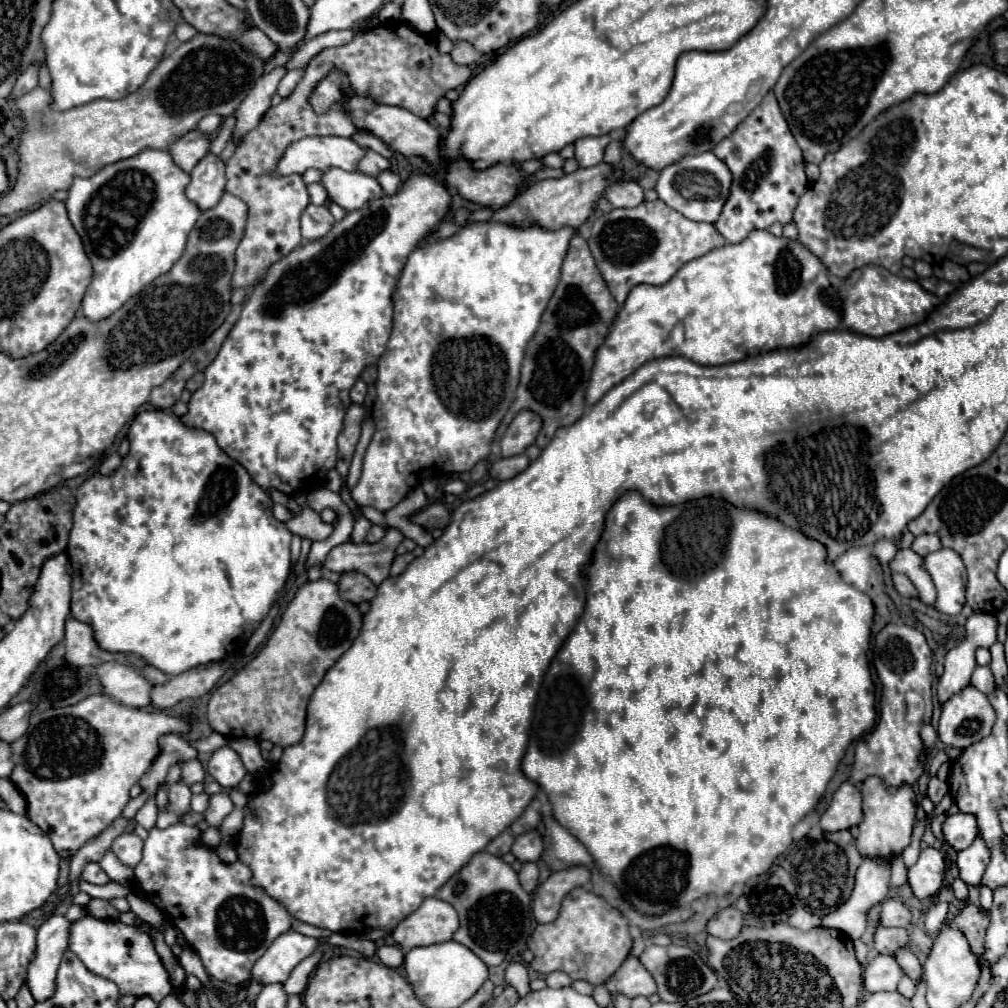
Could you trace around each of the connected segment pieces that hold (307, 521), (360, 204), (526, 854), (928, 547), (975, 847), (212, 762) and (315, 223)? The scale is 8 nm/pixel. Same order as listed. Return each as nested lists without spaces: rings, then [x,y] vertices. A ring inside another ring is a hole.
[[[299,495],[299,505],[303,507],[301,515],[291,517],[289,521],[285,521],[285,527],[291,533],[297,533],[297,535],[307,537],[311,541],[327,539],[329,537],[329,523],[319,519],[319,515],[307,505],[307,497],[305,495]]]
[[[337,167],[325,169],[319,181],[329,199],[341,205],[345,211],[355,211],[367,207],[367,201],[381,197],[383,189],[375,177],[361,171],[343,171]]]
[[[527,831],[519,837],[515,837],[515,843],[511,847],[511,853],[521,861],[521,863],[527,863],[527,861],[537,861],[543,853],[543,839],[537,831]]]
[[[919,535],[919,537],[915,537],[911,549],[913,549],[917,555],[925,557],[927,553],[933,553],[933,551],[939,551],[939,549],[941,549],[939,537],[935,537],[935,535]]]
[[[977,837],[971,843],[971,847],[957,853],[955,863],[957,863],[957,869],[959,869],[959,877],[967,885],[979,885],[989,859],[991,859],[991,849],[985,845],[985,841],[981,837]]]
[[[227,745],[213,753],[213,757],[207,763],[207,771],[223,789],[231,789],[239,785],[247,775],[247,769],[239,761],[239,755]]]
[[[307,205],[307,209],[301,213],[301,235],[305,241],[311,241],[315,237],[323,237],[327,229],[331,229],[333,217],[325,205]]]

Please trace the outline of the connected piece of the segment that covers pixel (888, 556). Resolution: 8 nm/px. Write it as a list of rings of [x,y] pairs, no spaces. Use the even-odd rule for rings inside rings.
[[[877,541],[873,547],[873,555],[881,565],[887,565],[895,557],[895,553],[897,553],[895,541]]]

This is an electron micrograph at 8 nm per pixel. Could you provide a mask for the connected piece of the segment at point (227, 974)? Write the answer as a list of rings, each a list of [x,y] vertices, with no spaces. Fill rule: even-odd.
[[[183,823],[167,829],[153,827],[145,839],[143,859],[135,867],[135,889],[163,913],[189,913],[175,917],[173,925],[199,953],[209,977],[241,985],[249,981],[253,963],[267,947],[291,929],[293,917],[263,889],[249,883],[247,865],[221,863],[213,849],[195,845],[197,837],[199,829]]]

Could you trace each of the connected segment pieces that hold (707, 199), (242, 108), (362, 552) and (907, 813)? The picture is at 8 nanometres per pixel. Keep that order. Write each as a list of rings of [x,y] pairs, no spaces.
[[[701,153],[699,157],[685,157],[683,161],[663,169],[659,173],[655,191],[659,199],[663,199],[671,209],[683,213],[687,219],[715,223],[723,209],[723,201],[727,199],[729,185],[731,173],[727,165],[723,165],[723,161],[719,161],[713,153]]]
[[[277,67],[257,79],[257,83],[251,87],[247,97],[235,109],[235,127],[231,141],[239,143],[251,129],[255,129],[255,125],[259,125],[263,113],[271,105],[273,93],[276,93],[278,84],[286,72],[284,67]]]
[[[391,527],[377,543],[341,543],[329,551],[323,567],[337,573],[359,571],[371,577],[375,585],[381,585],[389,577],[389,567],[393,563],[395,549],[401,541],[403,533]]]
[[[867,777],[863,781],[863,821],[859,823],[859,837],[857,837],[857,849],[863,857],[871,859],[883,859],[891,861],[893,857],[901,855],[903,849],[911,841],[913,825],[915,825],[915,793],[911,787],[899,789],[895,795],[887,793],[883,787],[883,781],[879,777]]]

